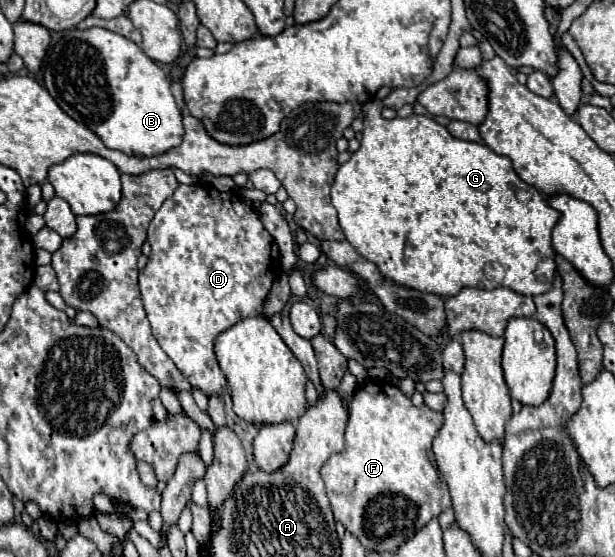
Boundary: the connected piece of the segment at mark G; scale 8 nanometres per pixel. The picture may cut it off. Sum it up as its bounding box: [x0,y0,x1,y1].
[332,98,560,298]

